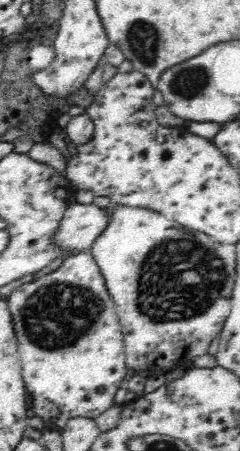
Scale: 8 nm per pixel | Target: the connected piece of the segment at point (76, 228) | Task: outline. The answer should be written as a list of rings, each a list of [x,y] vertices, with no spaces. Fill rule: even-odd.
[[[93,203],[69,204],[58,222],[58,227],[51,233],[51,245],[60,255],[71,256],[88,252],[106,224],[105,211]]]

